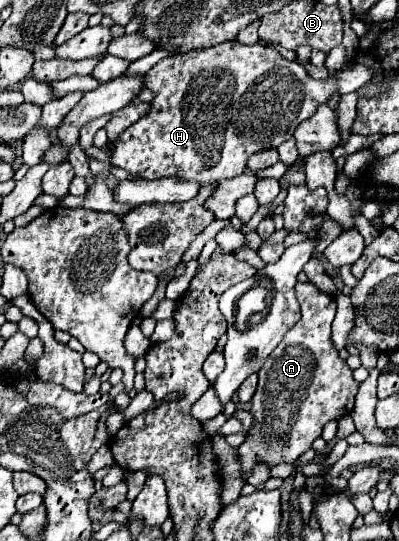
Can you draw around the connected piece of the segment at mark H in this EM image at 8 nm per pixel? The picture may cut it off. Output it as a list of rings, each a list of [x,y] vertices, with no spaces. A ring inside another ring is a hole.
[[[231,40],[205,50],[181,52],[147,72],[147,86],[157,94],[151,112],[121,134],[111,164],[145,180],[175,176],[209,184],[235,178],[245,172],[251,154],[277,148],[293,138],[295,128],[333,94],[355,92],[369,80],[371,70],[359,64],[341,68],[327,80],[313,80],[301,64],[285,60],[261,42],[245,46]],[[267,72],[269,86],[263,86]]]

